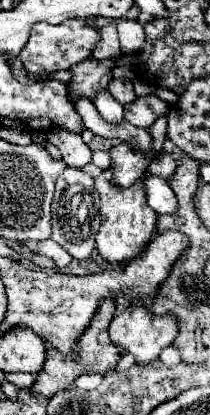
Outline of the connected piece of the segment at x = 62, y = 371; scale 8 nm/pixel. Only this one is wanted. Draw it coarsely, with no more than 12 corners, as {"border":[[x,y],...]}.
{"border":[[114,298],[100,302],[72,356],[46,346],[32,392],[52,398],[80,374],[114,370]]}

